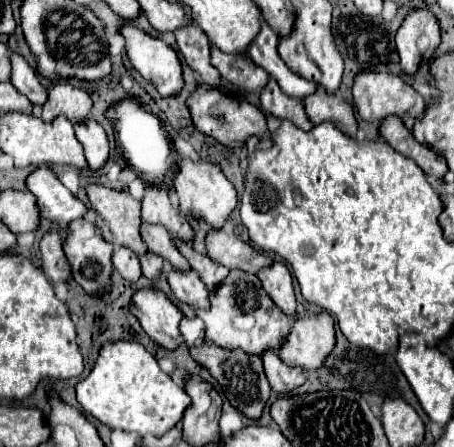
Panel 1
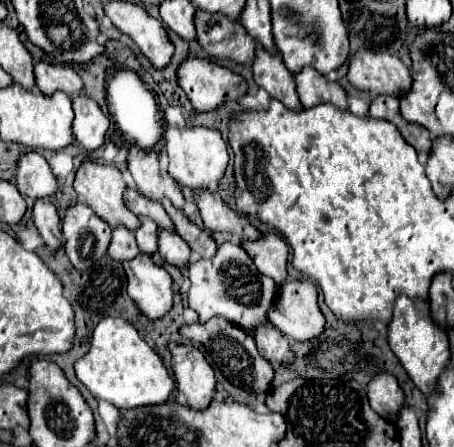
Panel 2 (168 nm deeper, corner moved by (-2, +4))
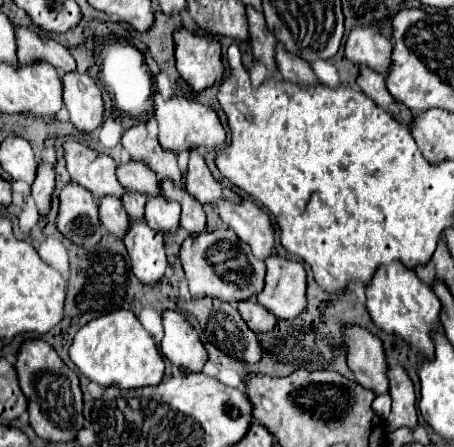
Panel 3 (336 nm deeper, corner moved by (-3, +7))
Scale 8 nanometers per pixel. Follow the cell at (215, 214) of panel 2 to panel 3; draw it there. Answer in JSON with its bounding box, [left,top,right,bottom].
[185,150,241,206]

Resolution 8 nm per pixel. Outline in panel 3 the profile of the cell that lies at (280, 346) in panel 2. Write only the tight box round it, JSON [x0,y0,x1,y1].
[235,300,277,334]

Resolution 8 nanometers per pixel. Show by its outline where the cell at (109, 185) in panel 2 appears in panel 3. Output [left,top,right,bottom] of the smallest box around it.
[65,140,123,198]

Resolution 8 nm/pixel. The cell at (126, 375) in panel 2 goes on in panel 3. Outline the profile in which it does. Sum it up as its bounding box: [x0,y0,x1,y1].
[69,310,165,388]

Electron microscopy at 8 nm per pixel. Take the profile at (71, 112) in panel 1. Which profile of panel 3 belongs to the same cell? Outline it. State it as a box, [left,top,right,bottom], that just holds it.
[17,28,75,74]

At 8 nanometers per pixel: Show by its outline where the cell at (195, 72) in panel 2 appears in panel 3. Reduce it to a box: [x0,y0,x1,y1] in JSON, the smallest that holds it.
[173,28,225,90]

